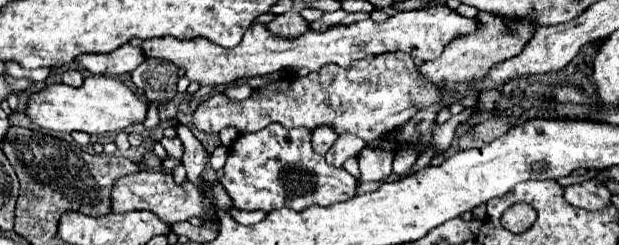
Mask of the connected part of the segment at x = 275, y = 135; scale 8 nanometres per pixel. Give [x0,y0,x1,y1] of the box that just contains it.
[221,126,357,214]

